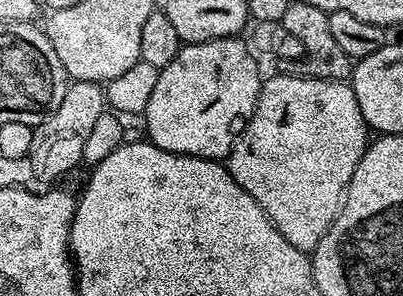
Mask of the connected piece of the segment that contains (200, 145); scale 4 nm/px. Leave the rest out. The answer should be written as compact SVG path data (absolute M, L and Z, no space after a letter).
M240 37L220 38L206 42L190 42L182 45L181 51L160 70L159 80L151 91L151 100L143 115L148 141L159 148L176 154L214 160L228 159L237 135L245 129L255 112L257 97L261 91L263 73L257 67L257 58L241 43Z

